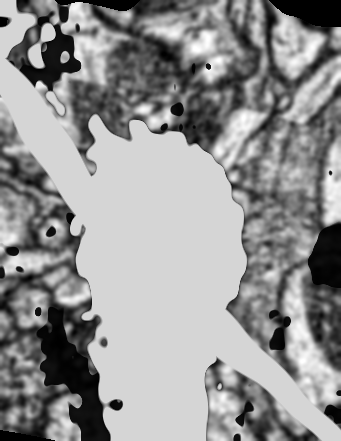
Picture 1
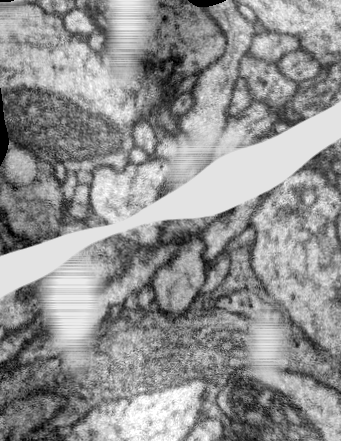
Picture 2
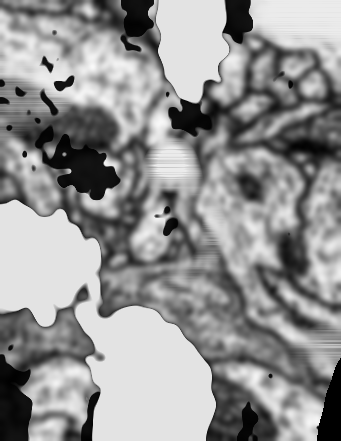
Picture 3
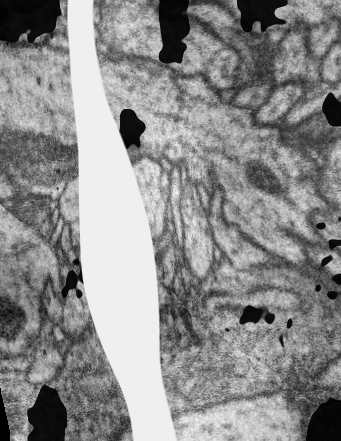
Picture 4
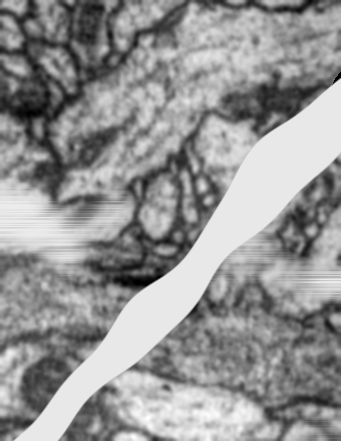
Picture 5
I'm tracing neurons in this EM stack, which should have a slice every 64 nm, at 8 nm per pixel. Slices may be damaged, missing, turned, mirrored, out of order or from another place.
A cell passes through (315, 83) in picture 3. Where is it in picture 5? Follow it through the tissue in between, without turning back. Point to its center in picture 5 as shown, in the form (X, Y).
(5, 33)

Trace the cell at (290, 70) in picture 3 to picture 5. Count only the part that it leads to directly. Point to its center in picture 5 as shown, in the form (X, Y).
(15, 0)

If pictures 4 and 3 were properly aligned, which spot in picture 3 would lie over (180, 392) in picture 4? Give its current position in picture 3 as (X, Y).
(82, 343)

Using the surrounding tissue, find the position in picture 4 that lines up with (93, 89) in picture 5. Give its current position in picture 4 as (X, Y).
(246, 117)

